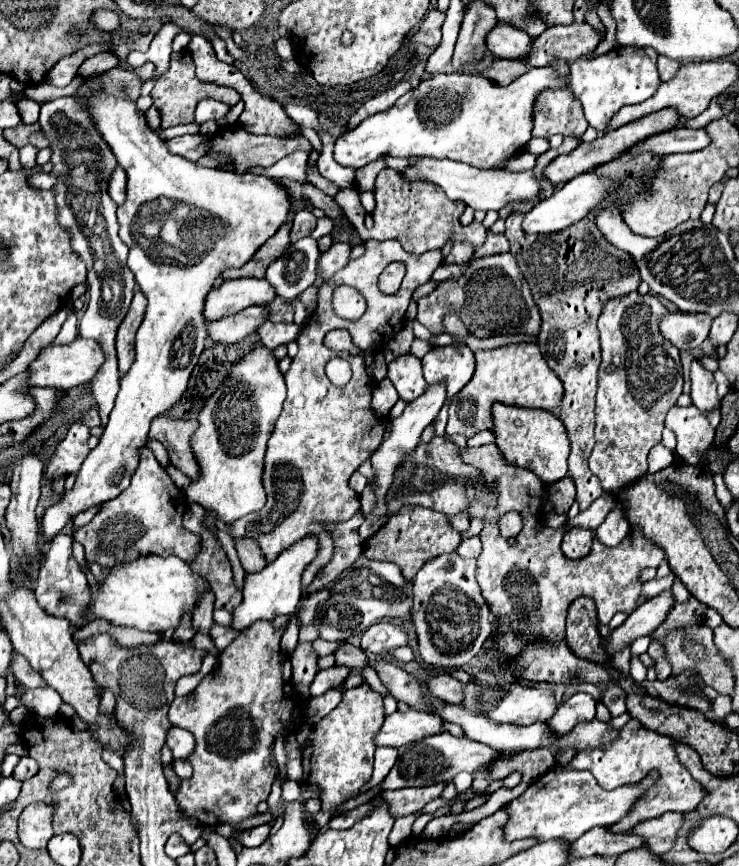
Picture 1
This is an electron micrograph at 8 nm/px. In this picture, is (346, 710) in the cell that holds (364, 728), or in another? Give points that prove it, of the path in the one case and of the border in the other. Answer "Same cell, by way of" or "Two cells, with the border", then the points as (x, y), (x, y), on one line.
Same cell, by way of (353, 726)

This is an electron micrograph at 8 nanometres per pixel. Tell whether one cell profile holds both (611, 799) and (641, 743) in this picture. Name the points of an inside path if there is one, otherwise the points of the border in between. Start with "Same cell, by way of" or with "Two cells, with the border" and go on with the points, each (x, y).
Two cells, with the border (593, 776), (596, 782), (601, 787), (604, 787), (604, 790), (615, 790), (617, 787), (626, 784), (638, 783), (651, 771), (658, 771)

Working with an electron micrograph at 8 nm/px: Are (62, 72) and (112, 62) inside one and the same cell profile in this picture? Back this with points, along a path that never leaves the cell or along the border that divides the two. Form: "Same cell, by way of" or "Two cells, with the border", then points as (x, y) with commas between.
Two cells, with the border (78, 75), (78, 69), (86, 59), (108, 50)

